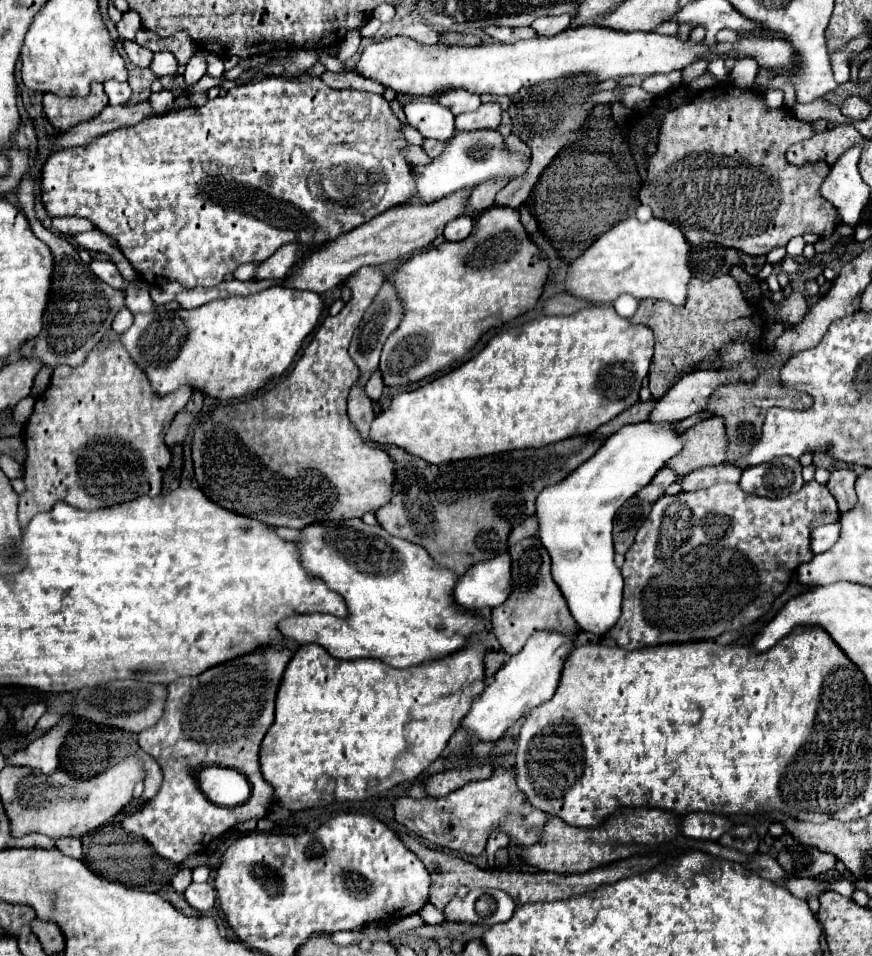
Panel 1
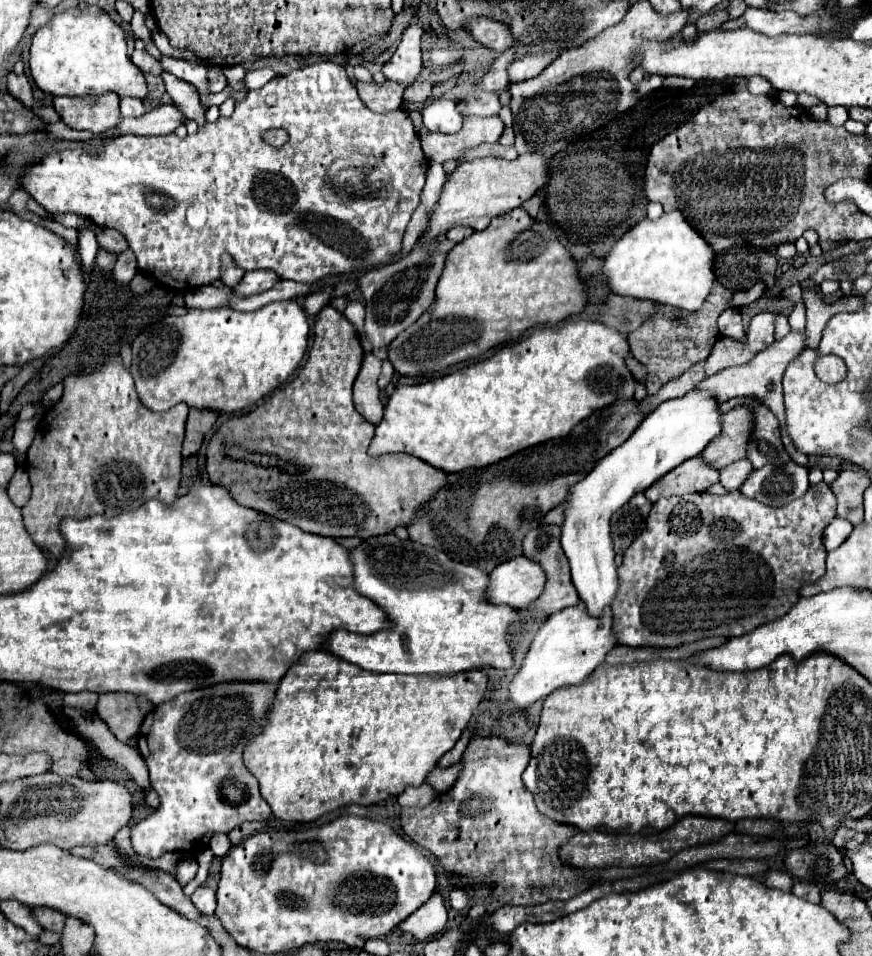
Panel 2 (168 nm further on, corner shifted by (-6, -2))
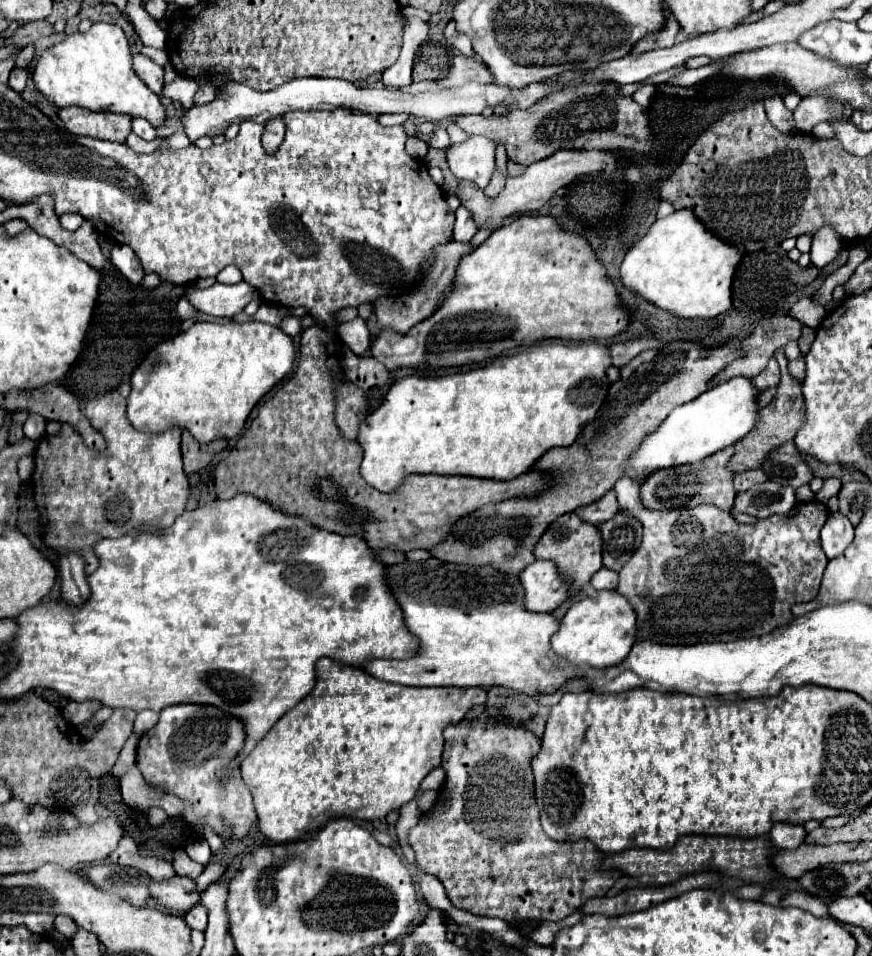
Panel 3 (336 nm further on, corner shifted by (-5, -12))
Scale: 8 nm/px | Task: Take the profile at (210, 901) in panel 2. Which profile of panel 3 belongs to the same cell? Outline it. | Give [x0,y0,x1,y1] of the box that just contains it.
[185,904,207,930]

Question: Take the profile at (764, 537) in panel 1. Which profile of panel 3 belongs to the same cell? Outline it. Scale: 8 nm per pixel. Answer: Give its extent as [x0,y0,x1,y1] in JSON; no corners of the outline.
[615,478,827,644]

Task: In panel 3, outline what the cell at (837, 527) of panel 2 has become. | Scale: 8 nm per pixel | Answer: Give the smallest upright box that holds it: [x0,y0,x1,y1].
[821,512,853,558]

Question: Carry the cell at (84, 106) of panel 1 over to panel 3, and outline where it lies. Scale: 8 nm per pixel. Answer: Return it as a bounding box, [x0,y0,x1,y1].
[59,106,131,142]

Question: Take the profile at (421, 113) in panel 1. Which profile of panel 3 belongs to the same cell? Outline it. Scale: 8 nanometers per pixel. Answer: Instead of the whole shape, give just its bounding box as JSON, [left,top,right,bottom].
[429,128,449,150]

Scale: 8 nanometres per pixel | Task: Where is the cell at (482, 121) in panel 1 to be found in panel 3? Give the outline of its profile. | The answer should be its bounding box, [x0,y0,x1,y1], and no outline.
[447,136,495,188]

